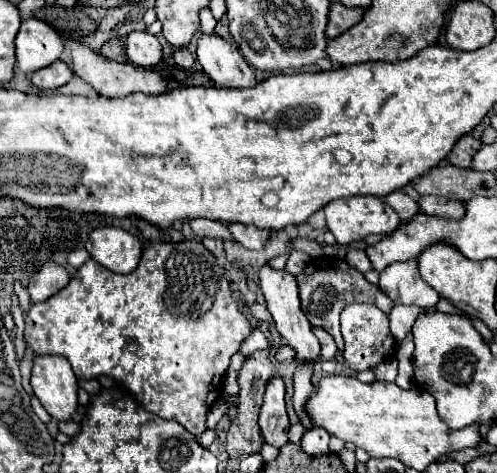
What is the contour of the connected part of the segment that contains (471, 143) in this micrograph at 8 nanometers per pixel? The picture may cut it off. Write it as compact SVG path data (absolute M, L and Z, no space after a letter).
M465 134L453 146L453 150L449 154L449 160L451 160L451 164L455 164L459 168L469 168L471 166L471 158L479 148L481 148L481 142L477 138L473 138L471 134Z

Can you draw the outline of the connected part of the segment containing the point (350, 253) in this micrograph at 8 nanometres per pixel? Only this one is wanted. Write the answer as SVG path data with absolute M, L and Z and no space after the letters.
M347 248L347 262L349 262L349 266L353 266L353 268L359 270L359 272L369 272L369 270L373 270L373 268L371 268L371 262L369 262L369 258L367 258L367 254L365 254L365 250Z

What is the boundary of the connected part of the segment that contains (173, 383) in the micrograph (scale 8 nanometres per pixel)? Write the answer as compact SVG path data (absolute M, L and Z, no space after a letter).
M199 238L195 240L185 240L179 244L167 244L167 242L155 242L149 244L143 250L141 262L137 266L135 272L131 274L115 274L111 270L107 270L105 266L101 266L95 260L87 260L71 278L71 282L59 290L55 296L51 296L45 302L33 304L25 316L25 342L27 346L33 350L35 356L45 356L45 354L57 354L69 360L69 364L73 366L73 372L79 380L91 380L91 378L99 378L99 376L109 376L113 380L117 380L147 412L157 414L165 420L175 420L179 422L183 428L187 428L191 434L203 434L205 432L205 414L209 412L209 408L213 406L213 402L217 400L217 396L221 396L221 384L223 384L223 376L229 368L229 360L231 356L239 350L239 344L243 338L247 338L251 332L251 326L247 322L247 318L239 312L237 302L231 296L229 290L229 278L225 274L225 270L217 264L215 256L201 244Z

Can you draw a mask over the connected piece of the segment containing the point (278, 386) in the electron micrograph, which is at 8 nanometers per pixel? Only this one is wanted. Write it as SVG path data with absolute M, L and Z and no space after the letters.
M279 376L267 384L265 400L259 412L259 426L267 444L281 448L287 442L289 420L285 412L285 386Z

